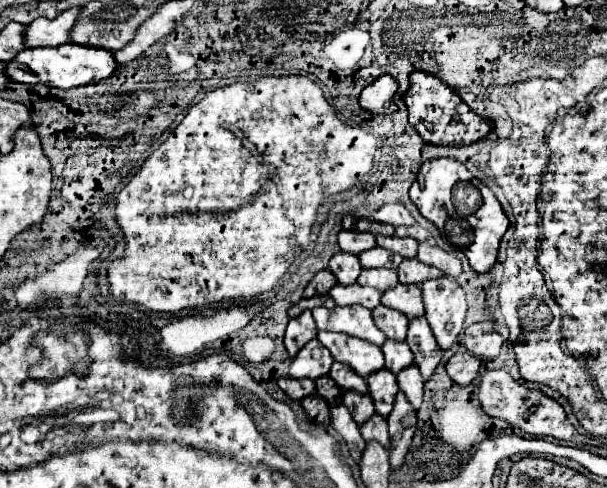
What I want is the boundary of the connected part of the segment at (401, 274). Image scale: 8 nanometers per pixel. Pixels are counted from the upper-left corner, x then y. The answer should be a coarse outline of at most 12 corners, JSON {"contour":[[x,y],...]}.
{"contour":[[404,258],[398,266],[402,284],[422,284],[444,272]]}

